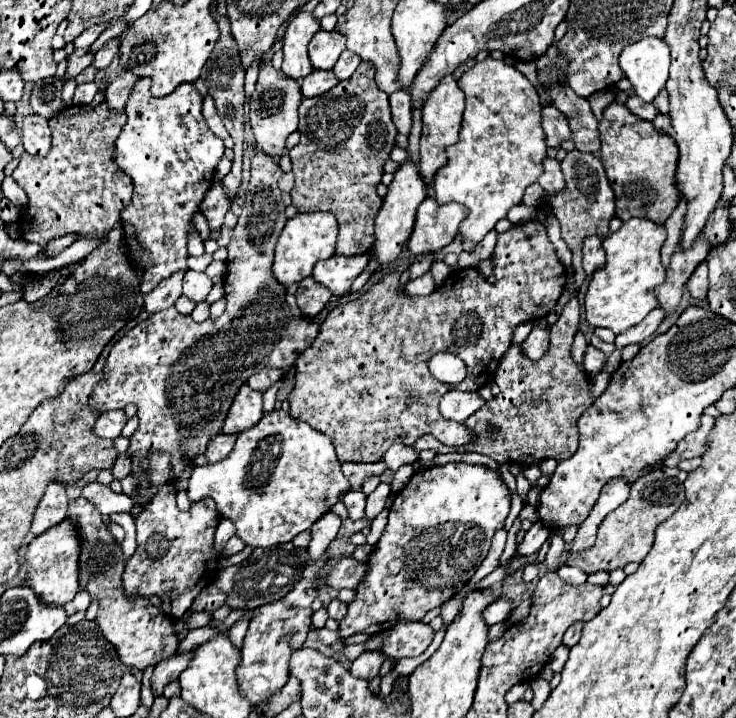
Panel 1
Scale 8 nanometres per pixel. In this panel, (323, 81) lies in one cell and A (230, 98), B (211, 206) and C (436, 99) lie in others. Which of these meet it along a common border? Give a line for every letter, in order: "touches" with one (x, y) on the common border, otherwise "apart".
A: apart
B: apart
C: apart

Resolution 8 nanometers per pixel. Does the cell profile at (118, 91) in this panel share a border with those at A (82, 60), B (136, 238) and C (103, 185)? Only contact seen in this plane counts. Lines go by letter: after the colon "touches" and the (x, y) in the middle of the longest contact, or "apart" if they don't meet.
A: apart
B: touches (131, 92)
C: touches (112, 109)

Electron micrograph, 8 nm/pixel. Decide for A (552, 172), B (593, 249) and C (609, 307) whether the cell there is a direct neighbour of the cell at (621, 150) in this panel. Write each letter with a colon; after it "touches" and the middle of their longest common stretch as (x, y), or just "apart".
A: apart
B: apart
C: touches (644, 218)

